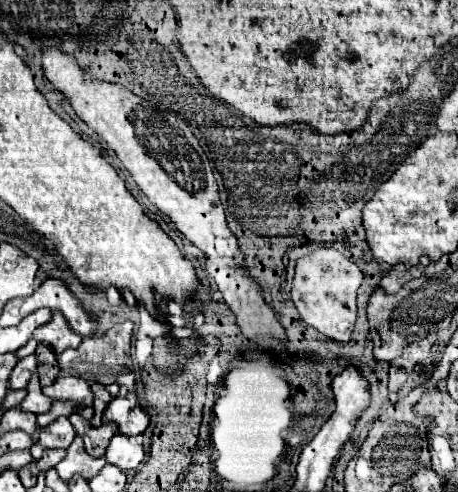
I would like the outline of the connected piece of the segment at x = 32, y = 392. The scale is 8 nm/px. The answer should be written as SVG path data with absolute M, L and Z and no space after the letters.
M35 374L33 378L31 378L31 382L29 382L29 386L27 386L27 398L21 402L21 410L25 410L25 412L33 412L33 414L41 414L41 412L45 412L45 410L49 410L49 406L51 406L51 398L49 396L45 396L43 392L41 392L41 386L39 386L39 376Z

